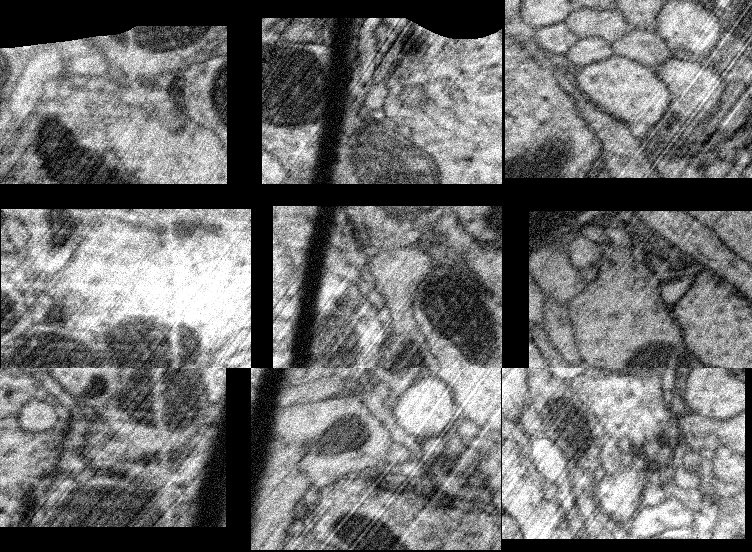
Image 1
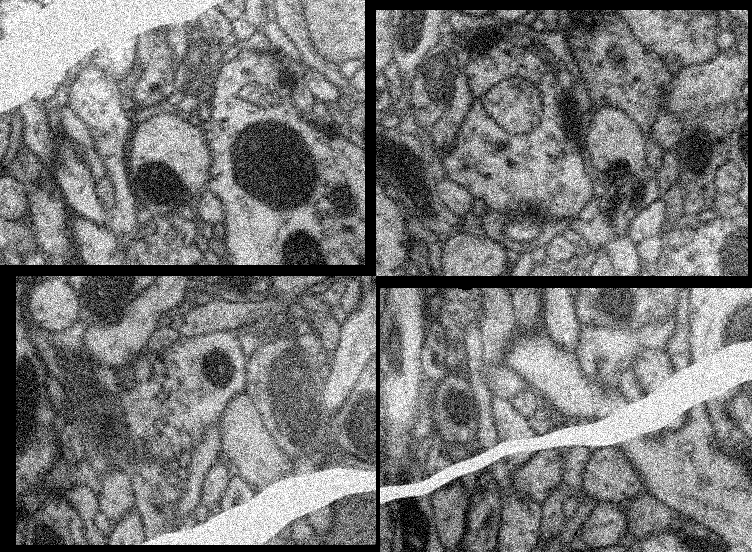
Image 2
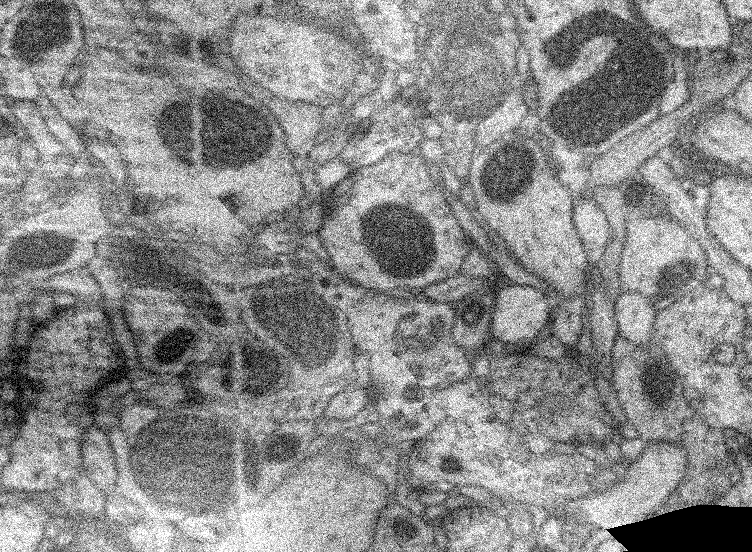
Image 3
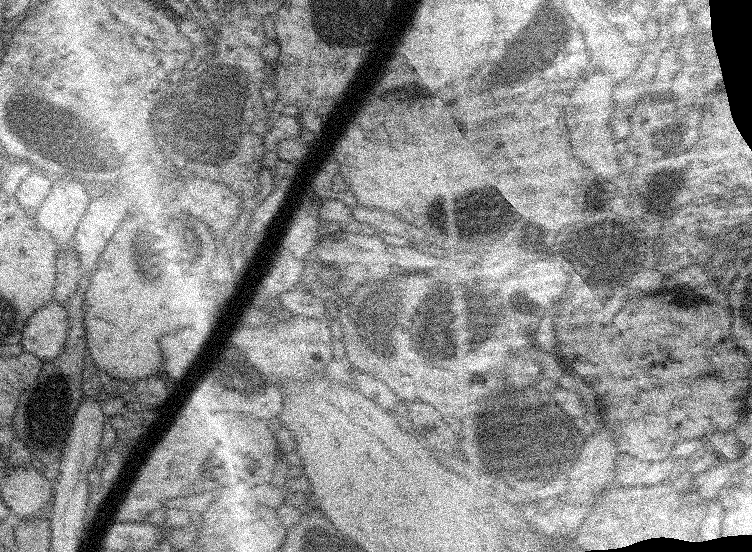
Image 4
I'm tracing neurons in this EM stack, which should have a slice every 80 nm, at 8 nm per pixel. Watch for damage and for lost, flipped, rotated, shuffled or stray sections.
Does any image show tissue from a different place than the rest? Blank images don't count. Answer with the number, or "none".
2

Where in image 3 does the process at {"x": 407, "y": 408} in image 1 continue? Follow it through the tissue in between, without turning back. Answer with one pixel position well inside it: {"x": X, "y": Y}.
{"x": 520, "y": 311}

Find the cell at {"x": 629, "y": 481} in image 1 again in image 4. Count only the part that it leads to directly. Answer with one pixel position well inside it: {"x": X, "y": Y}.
{"x": 25, "y": 491}

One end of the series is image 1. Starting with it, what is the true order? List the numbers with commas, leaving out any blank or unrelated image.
1, 4, 3

